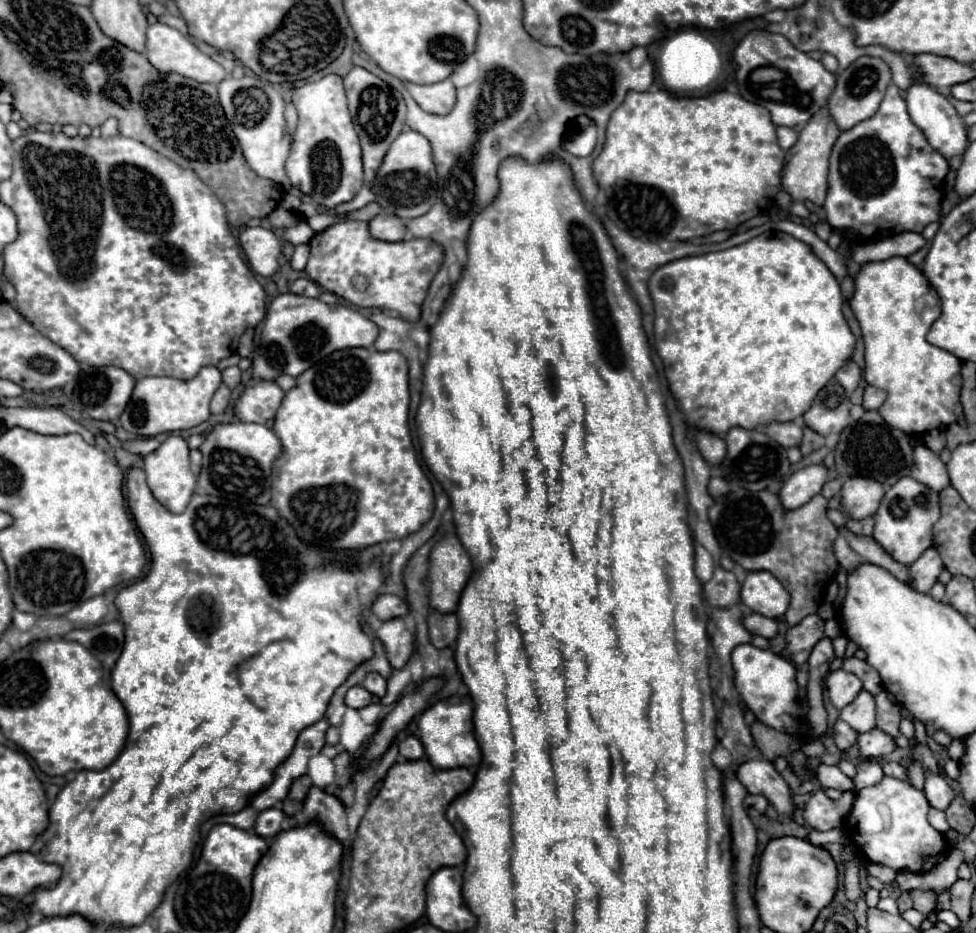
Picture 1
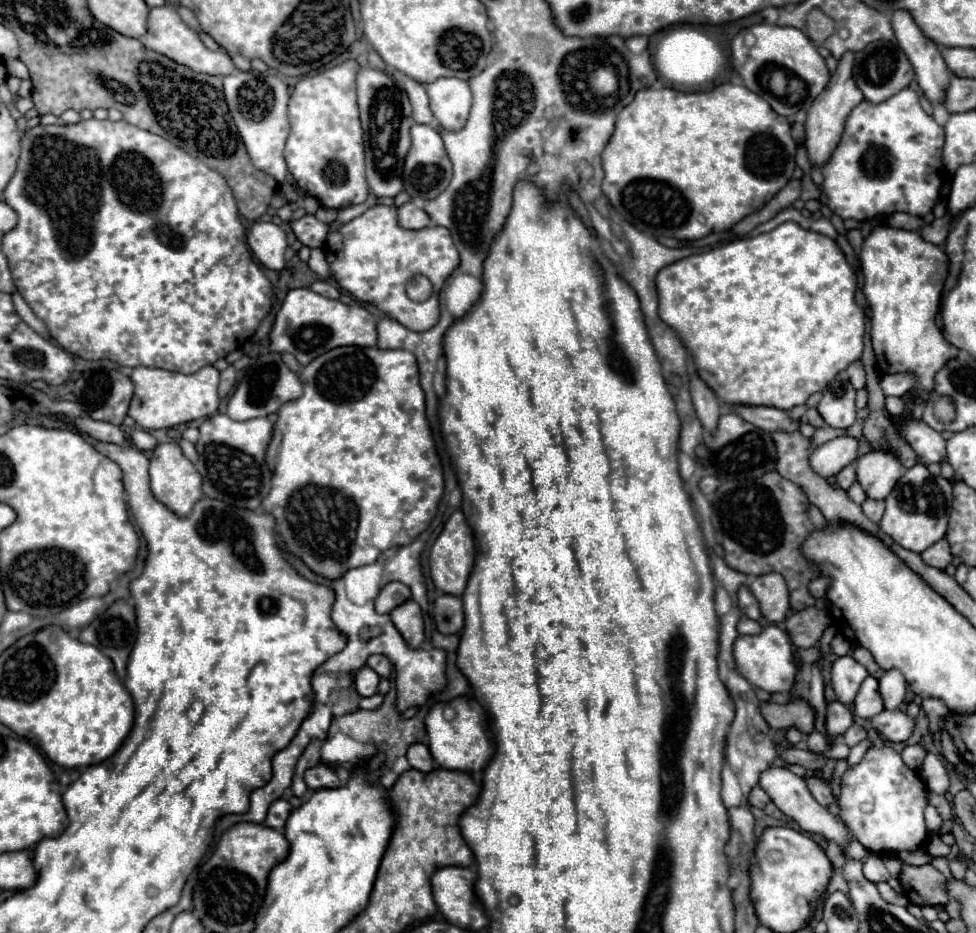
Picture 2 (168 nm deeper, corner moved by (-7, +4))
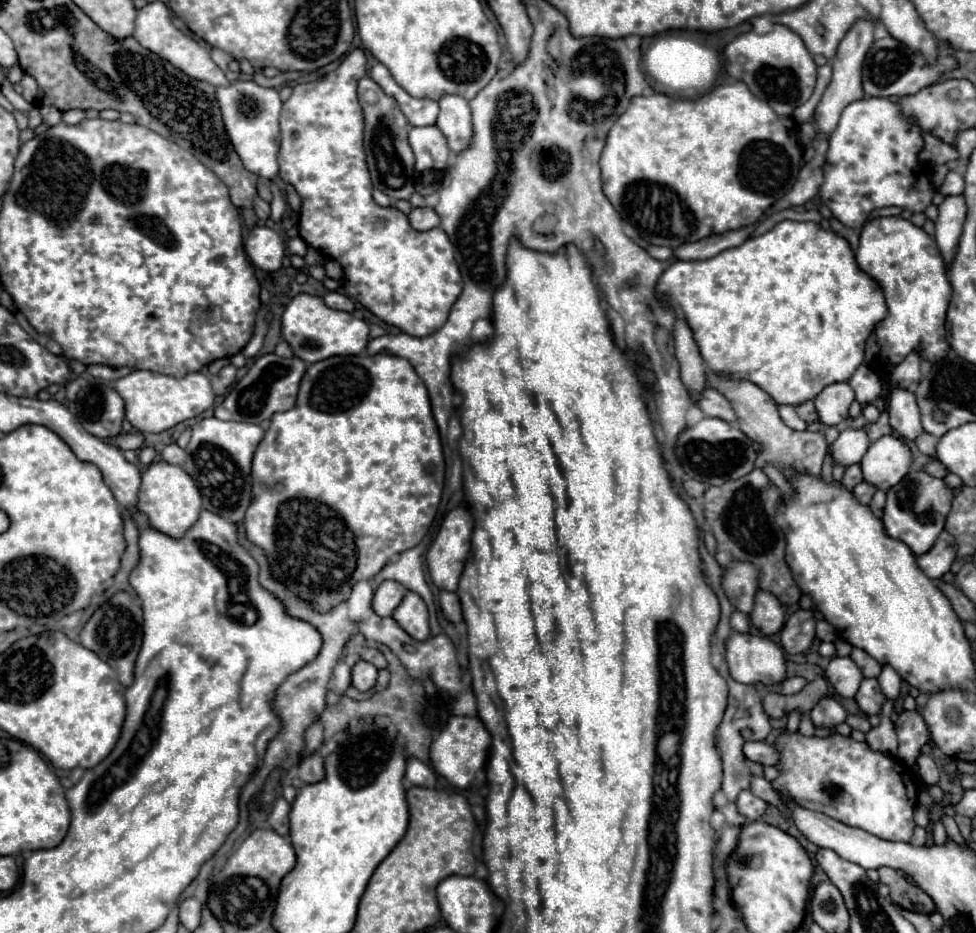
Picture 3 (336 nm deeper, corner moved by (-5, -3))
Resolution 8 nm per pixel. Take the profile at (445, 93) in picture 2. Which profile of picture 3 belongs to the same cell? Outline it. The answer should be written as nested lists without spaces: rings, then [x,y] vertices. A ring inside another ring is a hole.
[[[445,95],[439,101],[439,107],[441,111],[435,125],[443,131],[443,135],[449,141],[449,149],[457,155],[465,151],[473,139],[469,103],[457,95]]]

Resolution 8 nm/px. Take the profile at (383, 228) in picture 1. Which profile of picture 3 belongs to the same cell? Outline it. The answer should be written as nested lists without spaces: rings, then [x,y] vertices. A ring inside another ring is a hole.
[[[417,207],[409,213],[409,221],[417,231],[429,231],[439,225],[439,215],[429,207]]]

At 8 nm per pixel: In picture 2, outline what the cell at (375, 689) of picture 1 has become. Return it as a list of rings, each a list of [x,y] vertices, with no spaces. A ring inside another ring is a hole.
[[[377,654],[369,656],[367,666],[373,668],[381,678],[389,678],[389,674],[391,674],[391,662],[385,656],[377,656]]]

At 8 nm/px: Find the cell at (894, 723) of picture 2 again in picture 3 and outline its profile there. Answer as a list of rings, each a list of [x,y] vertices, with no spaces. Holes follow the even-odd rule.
[[[903,711],[895,723],[895,729],[899,737],[897,759],[911,767],[915,765],[921,747],[931,739],[929,727],[919,711]]]

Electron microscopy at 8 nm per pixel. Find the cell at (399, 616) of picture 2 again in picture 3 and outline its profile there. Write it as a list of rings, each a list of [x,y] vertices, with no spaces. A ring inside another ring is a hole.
[[[409,591],[401,605],[393,611],[393,619],[417,641],[425,641],[429,637],[429,613],[427,605],[419,595]]]

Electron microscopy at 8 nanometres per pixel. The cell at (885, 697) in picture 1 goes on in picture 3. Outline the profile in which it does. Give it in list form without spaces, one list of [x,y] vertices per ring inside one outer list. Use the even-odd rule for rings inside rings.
[[[883,665],[883,671],[877,677],[881,691],[885,693],[887,699],[897,699],[899,697],[899,687],[901,687],[901,677],[891,665]]]

